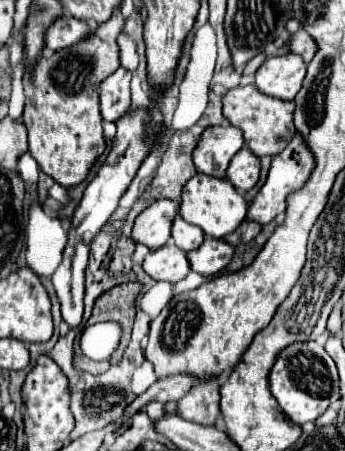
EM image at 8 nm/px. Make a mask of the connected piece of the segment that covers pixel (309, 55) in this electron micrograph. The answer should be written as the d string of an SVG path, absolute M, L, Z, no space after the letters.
M297 31L295 35L291 35L289 39L289 49L297 55L303 57L305 63L309 63L315 57L317 51L317 43L311 39L311 35L307 35L307 31Z

